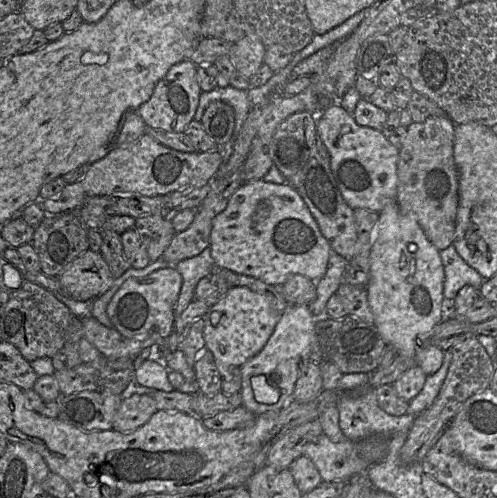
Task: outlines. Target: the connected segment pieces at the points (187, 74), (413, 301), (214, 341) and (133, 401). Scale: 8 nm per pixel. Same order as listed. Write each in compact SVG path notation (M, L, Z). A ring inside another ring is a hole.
M183 60L170 67L155 85L150 99L143 103L137 112L147 127L165 132L184 132L194 117L200 92L197 66L190 60Z
M397 200L388 201L378 217L370 250L367 283L367 298L374 316L374 325L383 341L395 349L396 355L414 359L426 375L433 374L441 367L445 351L433 345L418 345L416 341L418 334L428 333L442 322L445 275L439 250L428 240L413 216L400 212Z
M245 286L231 287L227 294L213 306L210 306L204 320L204 339L206 348L214 355L214 360L223 380L231 380L231 367L241 367L257 355L272 335L282 312L270 305L268 298ZM213 312L220 313L217 325L211 322Z
M135 393L122 399L113 429L122 433L133 432L144 426L157 410L155 400L151 395Z

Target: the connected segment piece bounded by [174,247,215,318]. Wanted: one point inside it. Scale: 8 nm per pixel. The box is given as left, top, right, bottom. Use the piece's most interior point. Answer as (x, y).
(193, 269)

